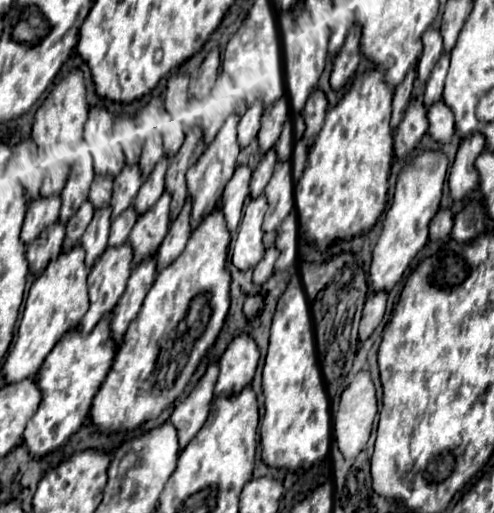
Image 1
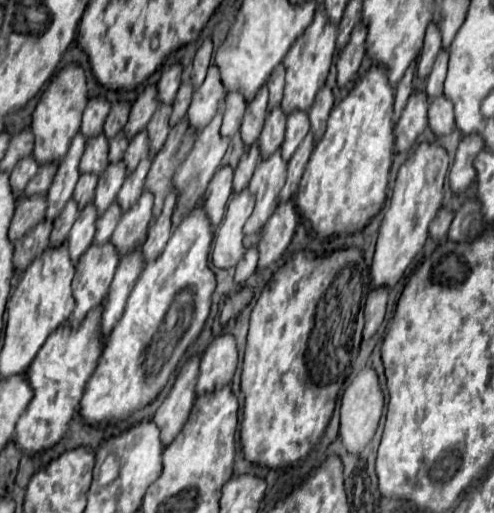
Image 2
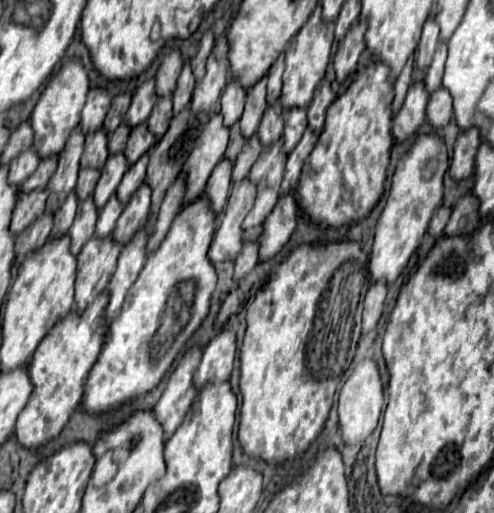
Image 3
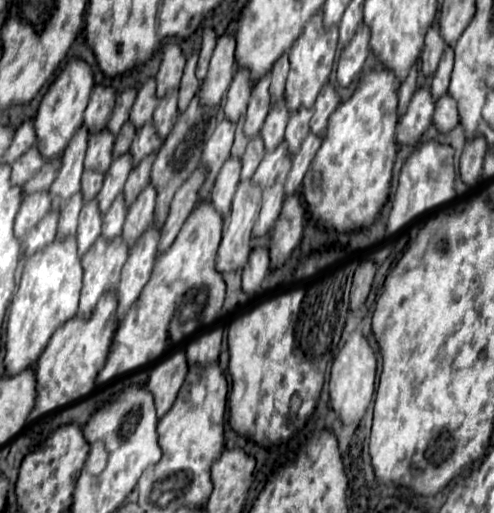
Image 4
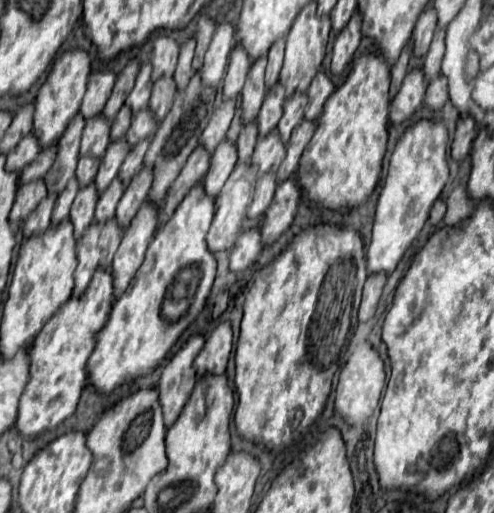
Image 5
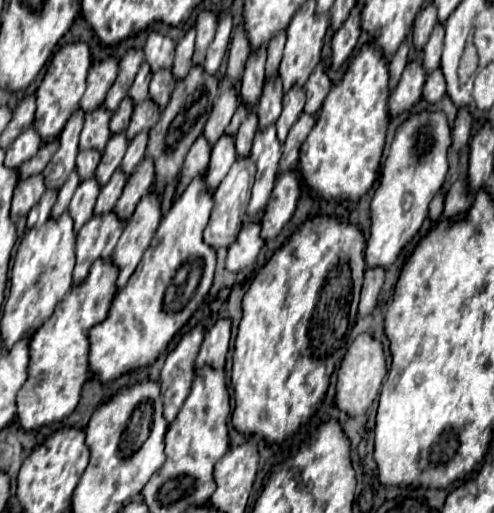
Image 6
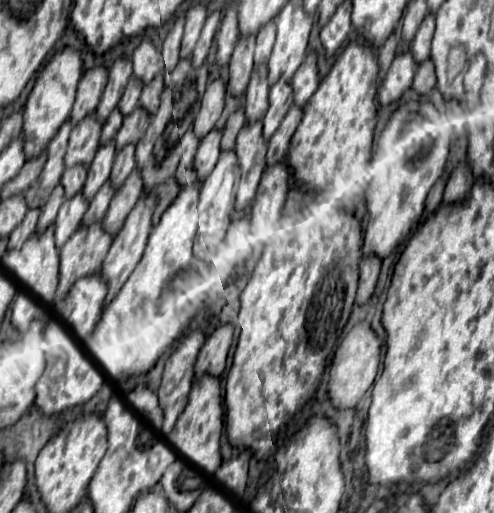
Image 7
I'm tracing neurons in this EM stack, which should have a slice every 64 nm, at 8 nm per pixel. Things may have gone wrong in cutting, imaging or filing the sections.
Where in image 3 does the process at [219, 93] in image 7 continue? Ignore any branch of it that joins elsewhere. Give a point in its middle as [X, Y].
[210, 149]

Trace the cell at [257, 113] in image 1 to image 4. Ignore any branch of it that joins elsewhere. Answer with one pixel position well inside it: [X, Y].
[238, 95]

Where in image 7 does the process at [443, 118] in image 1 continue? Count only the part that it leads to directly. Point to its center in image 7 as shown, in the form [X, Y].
[425, 81]

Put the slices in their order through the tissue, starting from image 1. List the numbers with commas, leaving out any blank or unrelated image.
1, 2, 3, 4, 5, 6, 7

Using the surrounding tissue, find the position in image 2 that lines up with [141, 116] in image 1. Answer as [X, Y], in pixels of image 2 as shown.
[136, 111]

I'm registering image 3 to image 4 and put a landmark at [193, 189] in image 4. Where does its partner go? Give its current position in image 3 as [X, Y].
[187, 178]

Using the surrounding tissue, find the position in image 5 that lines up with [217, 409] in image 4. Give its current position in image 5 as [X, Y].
[225, 423]

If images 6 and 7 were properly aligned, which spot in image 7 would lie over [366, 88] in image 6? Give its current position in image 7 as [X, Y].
[355, 87]

